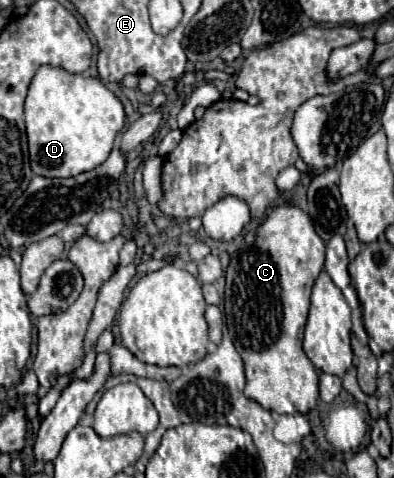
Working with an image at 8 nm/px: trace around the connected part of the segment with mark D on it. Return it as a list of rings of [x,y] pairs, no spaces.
[[[43,65],[31,79],[25,97],[25,125],[29,139],[31,169],[41,177],[73,177],[99,167],[111,153],[117,133],[125,125],[125,111],[121,101],[99,81],[85,75],[73,75],[59,67]]]

